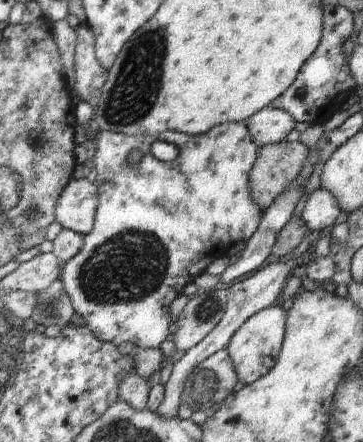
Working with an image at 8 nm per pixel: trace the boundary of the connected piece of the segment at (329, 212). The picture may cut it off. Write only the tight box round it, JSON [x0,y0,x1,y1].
[302,188,344,233]

